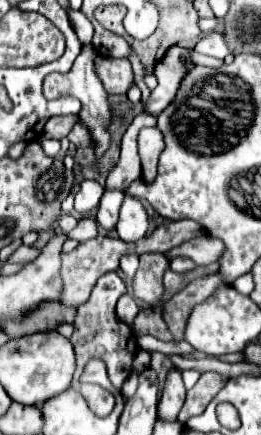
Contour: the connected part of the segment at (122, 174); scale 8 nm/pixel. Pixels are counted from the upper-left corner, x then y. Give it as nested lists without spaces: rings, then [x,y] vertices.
[[[141,112],[133,118],[133,122],[129,124],[129,128],[121,140],[119,164],[107,176],[109,190],[125,192],[129,188],[129,184],[141,176],[141,162],[139,162],[139,154],[137,154],[137,134],[143,126],[155,126],[155,124],[157,124],[157,118],[147,112]]]

